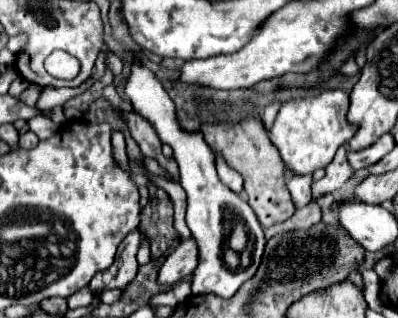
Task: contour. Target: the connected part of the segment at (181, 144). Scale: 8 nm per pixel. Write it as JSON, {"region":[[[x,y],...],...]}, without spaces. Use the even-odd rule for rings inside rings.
{"region":[[[134,64],[124,92],[134,110],[152,124],[160,142],[174,150],[174,160],[180,168],[180,184],[188,194],[186,222],[200,250],[200,264],[192,278],[192,294],[218,294],[222,298],[232,298],[238,286],[250,280],[262,262],[266,238],[256,214],[244,198],[220,182],[214,166],[214,154],[204,142],[202,132],[186,132],[180,128],[176,106],[152,70]]]}

